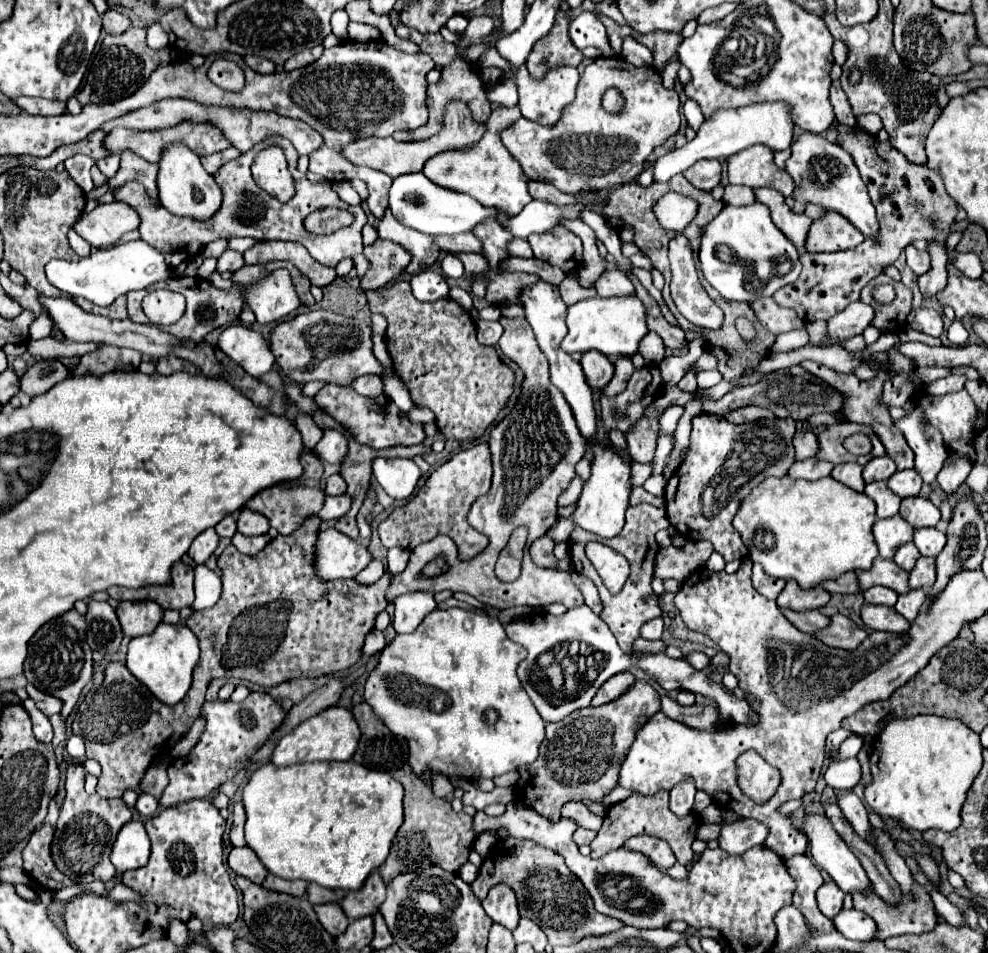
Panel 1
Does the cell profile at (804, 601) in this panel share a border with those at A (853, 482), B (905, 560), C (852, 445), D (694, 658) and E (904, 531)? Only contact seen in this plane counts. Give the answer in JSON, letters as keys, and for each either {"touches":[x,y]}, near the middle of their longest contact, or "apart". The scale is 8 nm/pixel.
{"A":"apart","B":"apart","C":"apart","D":"apart","E":"apart"}

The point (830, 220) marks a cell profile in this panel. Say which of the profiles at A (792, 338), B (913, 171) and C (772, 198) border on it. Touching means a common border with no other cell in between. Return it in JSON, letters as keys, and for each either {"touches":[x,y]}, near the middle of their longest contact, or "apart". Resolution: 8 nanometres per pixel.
{"A":"apart","B":{"touches":[836,251]},"C":{"touches":[806,236]}}

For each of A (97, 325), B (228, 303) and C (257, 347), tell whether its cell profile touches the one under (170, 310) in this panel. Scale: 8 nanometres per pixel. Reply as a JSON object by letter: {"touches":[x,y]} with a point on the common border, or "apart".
{"A":{"touches":[155,325]},"B":{"touches":[184,310]},"C":"apart"}

